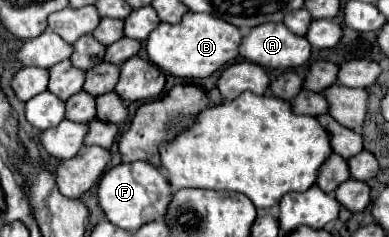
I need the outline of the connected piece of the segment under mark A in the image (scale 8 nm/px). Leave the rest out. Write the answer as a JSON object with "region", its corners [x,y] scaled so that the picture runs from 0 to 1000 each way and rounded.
{"region":[[[671,101],[645,118],[645,135],[625,160],[620,236],[640,262],[656,262],[676,287],[763,287],[794,262],[799,245],[799,186],[789,160],[743,135],[733,101]]]}

